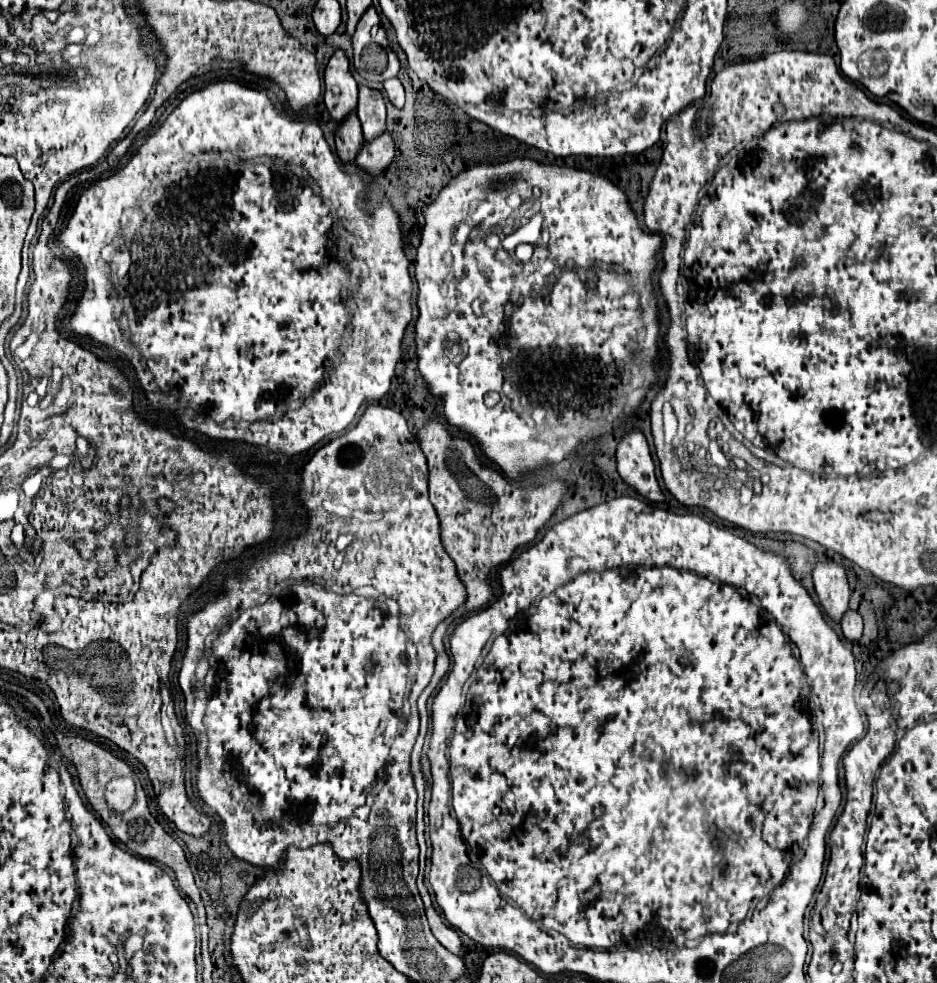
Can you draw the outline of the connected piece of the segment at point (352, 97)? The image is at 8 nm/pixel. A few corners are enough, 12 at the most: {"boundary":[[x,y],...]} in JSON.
{"boundary":[[336,49],[324,71],[324,103],[338,123],[356,109],[350,61]]}

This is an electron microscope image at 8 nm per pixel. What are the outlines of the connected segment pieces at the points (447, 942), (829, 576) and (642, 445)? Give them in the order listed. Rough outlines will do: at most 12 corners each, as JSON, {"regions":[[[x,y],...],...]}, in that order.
{"regions":[[[424,855],[420,859],[418,891],[434,937],[454,955],[462,957],[462,941],[432,907],[424,879]],[[814,565],[814,589],[822,609],[840,621],[850,599],[844,567]],[[640,429],[616,449],[618,473],[650,501],[664,501]]]}

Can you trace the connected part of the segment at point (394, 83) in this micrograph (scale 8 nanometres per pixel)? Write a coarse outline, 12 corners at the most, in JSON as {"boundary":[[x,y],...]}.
{"boundary":[[398,79],[384,81],[394,107],[404,107],[404,87]]}

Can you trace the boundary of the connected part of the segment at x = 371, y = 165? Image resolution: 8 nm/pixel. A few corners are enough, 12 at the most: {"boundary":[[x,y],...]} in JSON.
{"boundary":[[384,131],[364,145],[356,163],[376,175],[394,157],[394,139]]}

